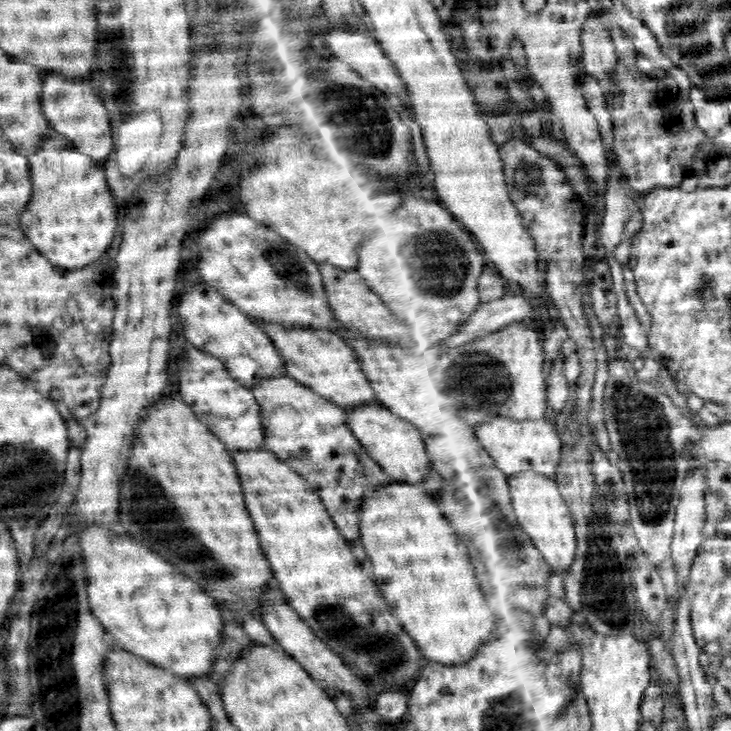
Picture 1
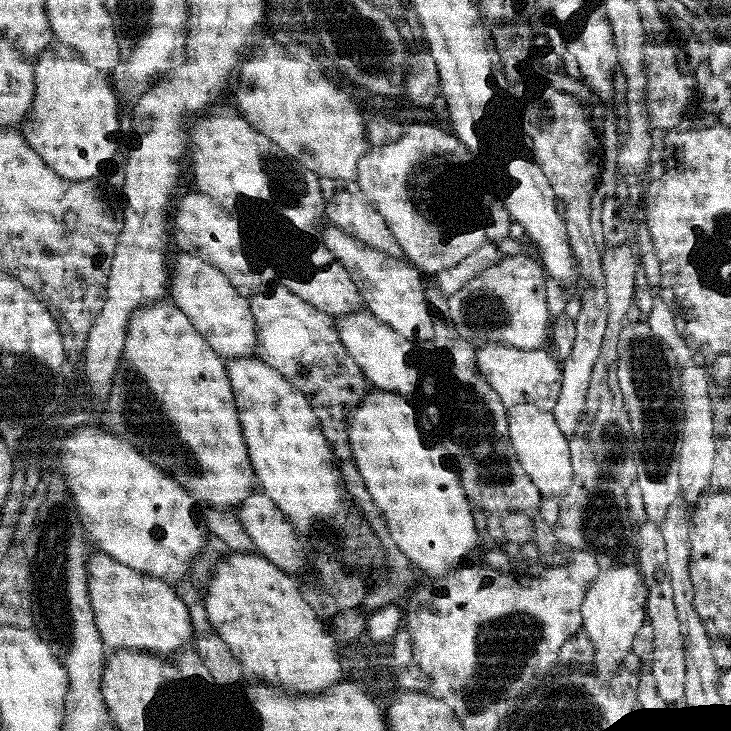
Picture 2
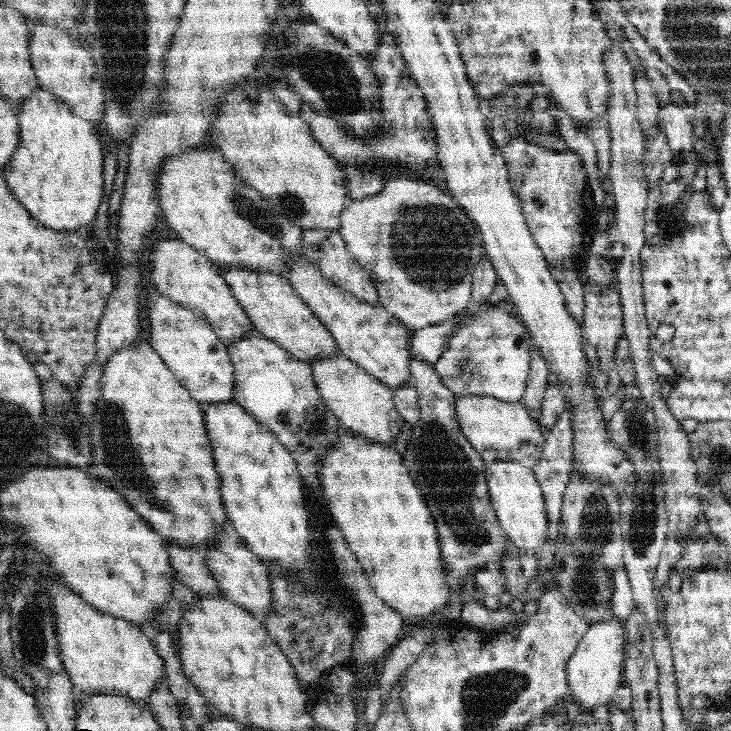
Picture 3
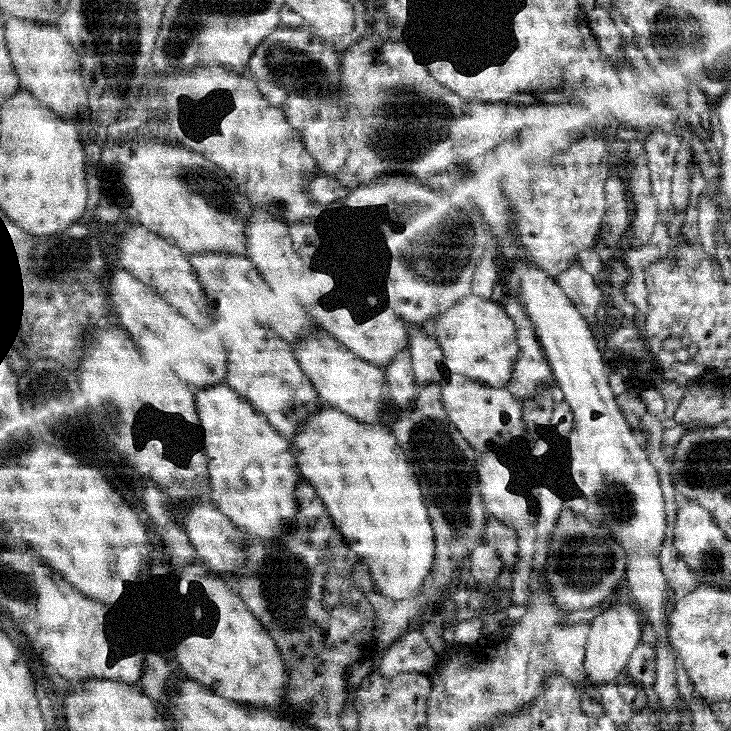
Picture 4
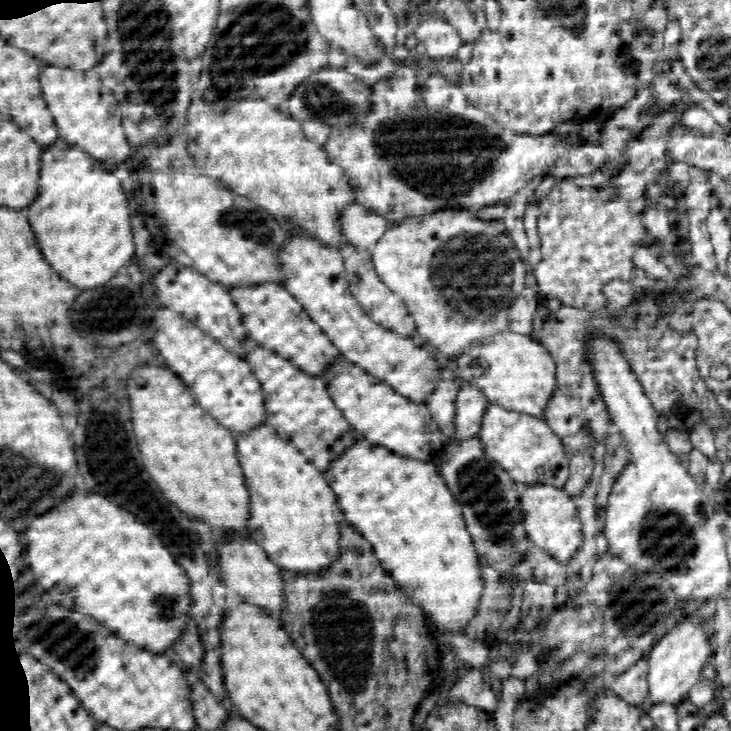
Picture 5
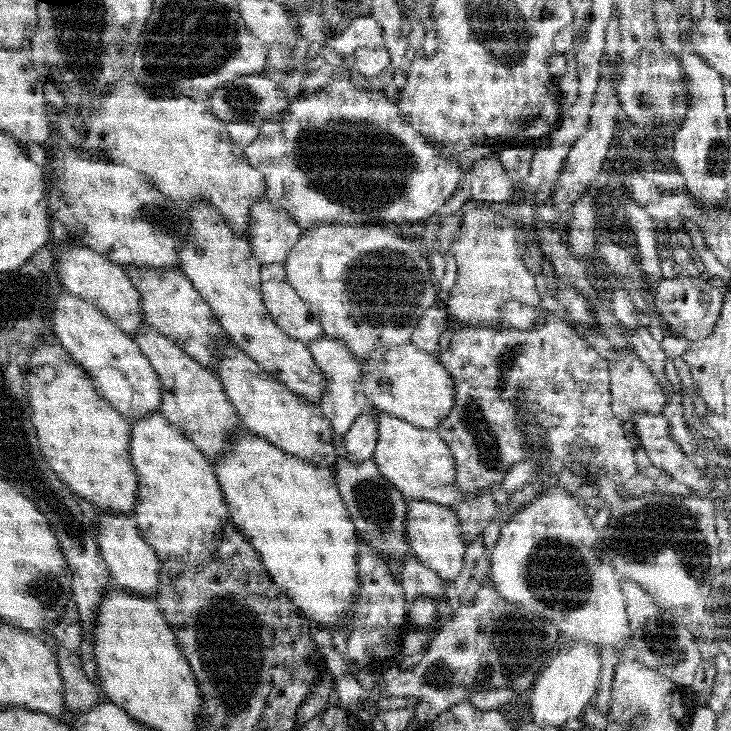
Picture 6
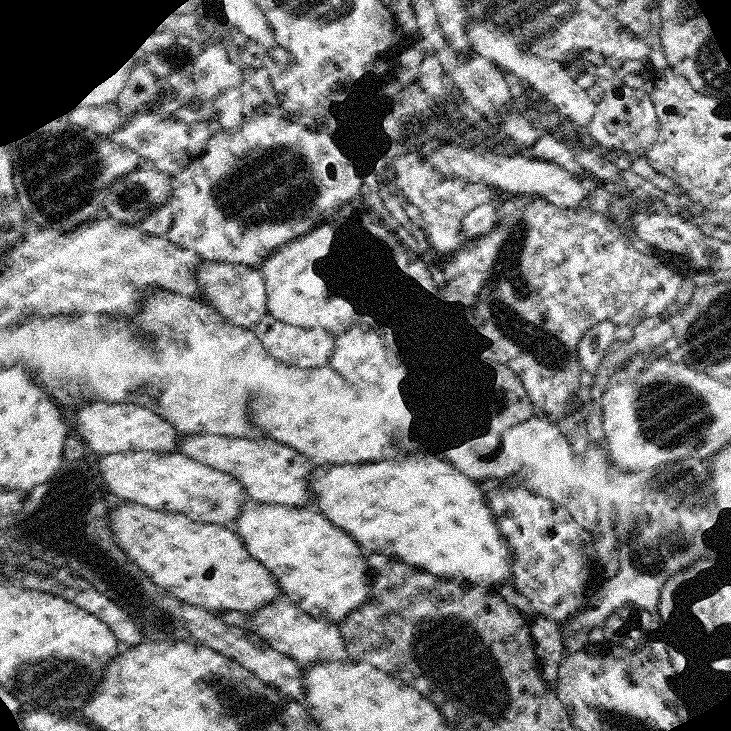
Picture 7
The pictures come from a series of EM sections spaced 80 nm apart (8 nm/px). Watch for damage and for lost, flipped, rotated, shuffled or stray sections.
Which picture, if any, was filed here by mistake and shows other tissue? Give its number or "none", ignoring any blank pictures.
none

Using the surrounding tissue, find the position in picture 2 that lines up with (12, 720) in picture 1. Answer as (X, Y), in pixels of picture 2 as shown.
(6, 628)

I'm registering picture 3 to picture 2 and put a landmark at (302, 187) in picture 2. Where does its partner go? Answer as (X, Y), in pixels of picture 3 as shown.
(291, 241)

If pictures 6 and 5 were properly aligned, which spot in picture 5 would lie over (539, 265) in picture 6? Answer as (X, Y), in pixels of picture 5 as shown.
(622, 237)

